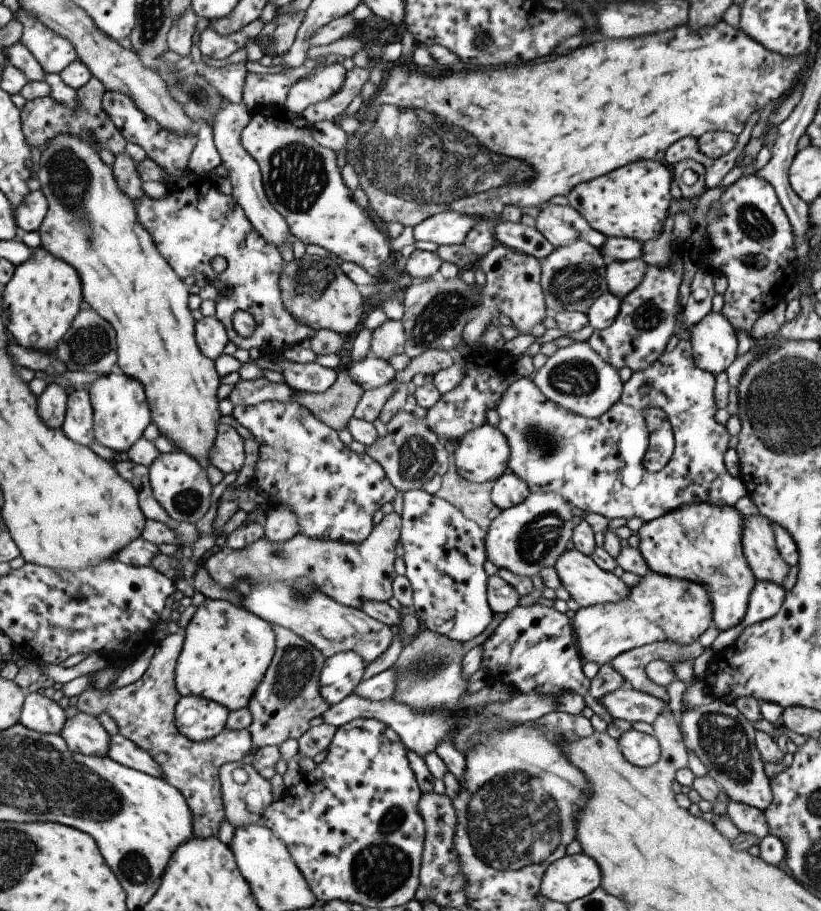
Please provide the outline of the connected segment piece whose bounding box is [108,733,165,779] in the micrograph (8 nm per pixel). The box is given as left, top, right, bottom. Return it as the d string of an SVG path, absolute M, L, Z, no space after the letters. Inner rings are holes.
M121 733L112 736L108 756L126 767L131 767L160 779L165 778L165 771L156 761L156 758L143 750L135 741L128 739Z

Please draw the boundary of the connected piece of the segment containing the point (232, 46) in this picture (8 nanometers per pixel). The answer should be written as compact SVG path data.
M256 18L240 31L225 36L213 32L213 29L207 26L198 37L197 44L200 54L201 56L207 56L207 58L223 60L223 58L227 58L235 49L244 46L247 38L256 37L262 25L261 19Z

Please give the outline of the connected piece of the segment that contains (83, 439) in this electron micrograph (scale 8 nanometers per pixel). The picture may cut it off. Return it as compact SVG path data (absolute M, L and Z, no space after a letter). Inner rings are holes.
M70 390L63 430L71 440L90 447L95 441L95 415L88 390Z

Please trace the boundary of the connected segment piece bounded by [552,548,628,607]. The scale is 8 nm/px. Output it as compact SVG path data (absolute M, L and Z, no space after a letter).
M571 548L571 550L565 549L557 557L552 567L556 570L560 585L580 607L613 603L621 600L621 597L628 593L628 588L615 574L601 570L590 557L581 554L574 548Z

